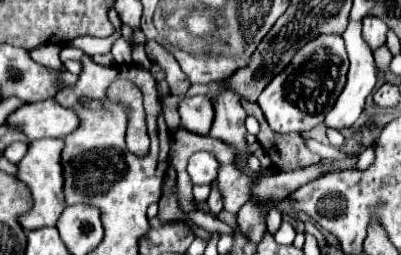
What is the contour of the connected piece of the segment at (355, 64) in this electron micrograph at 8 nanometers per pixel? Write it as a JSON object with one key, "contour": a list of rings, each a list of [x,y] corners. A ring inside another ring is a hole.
{"contour":[[[350,22],[346,32],[344,32],[344,42],[346,42],[346,52],[348,52],[348,60],[350,60],[350,70],[348,70],[348,80],[346,86],[342,90],[342,94],[338,96],[336,104],[332,106],[332,110],[326,114],[324,118],[324,126],[326,128],[352,128],[354,122],[360,118],[362,110],[364,110],[364,100],[366,96],[374,90],[376,84],[376,64],[372,58],[372,52],[368,48],[368,44],[362,40],[362,24],[360,22]]]}

